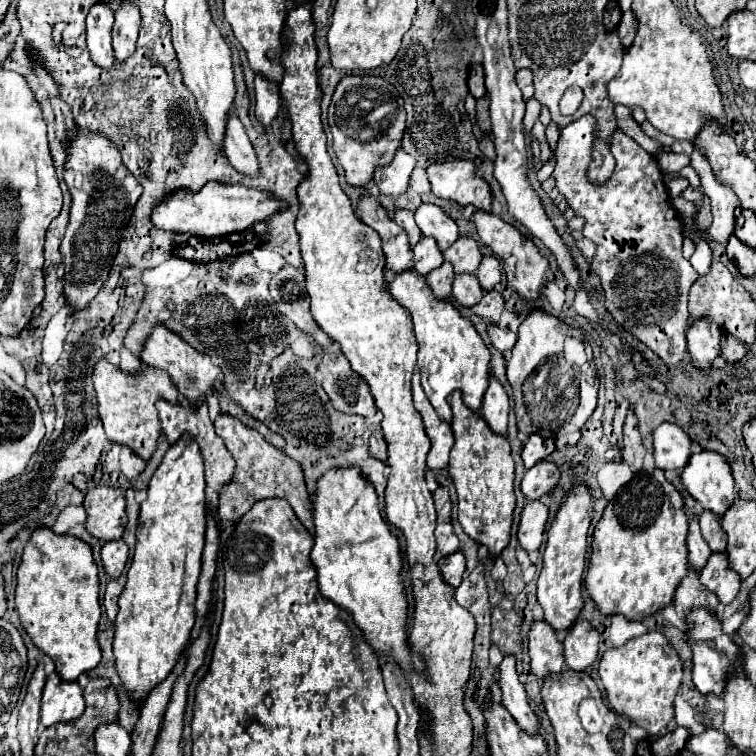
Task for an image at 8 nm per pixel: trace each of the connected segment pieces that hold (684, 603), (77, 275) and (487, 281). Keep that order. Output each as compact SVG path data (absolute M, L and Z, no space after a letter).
M689 569L687 577L679 583L677 591L675 591L675 597L673 597L673 605L677 609L677 615L681 621L687 621L687 613L697 607L697 609L707 609L709 613L717 613L717 607L719 607L719 599L717 595L713 595L709 589L705 589L699 581L699 575Z
M75 127L75 135L65 143L65 151L67 161L63 179L73 197L71 219L61 243L65 261L65 299L79 311L107 281L121 235L143 191L141 183L137 183L133 173L123 165L119 149L109 137L91 129L79 131L79 127Z
M483 257L481 261L481 267L477 271L477 279L481 283L481 287L485 291L491 291L495 289L495 285L499 283L501 279L501 269L499 269L499 261L495 257Z

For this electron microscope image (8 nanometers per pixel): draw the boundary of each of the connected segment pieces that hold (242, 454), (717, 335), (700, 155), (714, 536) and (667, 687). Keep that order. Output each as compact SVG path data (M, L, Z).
M227 413L217 417L215 431L223 439L225 447L229 449L229 453L233 455L233 459L237 463L233 483L229 487L225 487L221 493L221 501L219 501L221 527L235 525L253 507L253 503L257 503L261 499L283 497L289 501L289 505L293 507L295 515L305 525L305 529L313 535L313 503L309 499L311 495L307 491L301 465L295 459L287 457L281 449L277 449L271 443L267 443L265 439L261 439L261 435L257 435L257 431L253 431L251 427L245 427L239 419L235 419Z
M693 323L687 331L687 351L693 367L707 373L721 353L721 329L715 323Z
M695 149L691 155L691 167L697 171L699 179L701 179L701 189L703 193L711 199L711 213L713 213L713 225L709 229L709 237L719 241L719 243L727 243L727 239L733 235L733 227L735 227L735 207L739 205L737 195L733 193L731 187L721 185L709 165L707 155L701 149Z
M703 511L699 517L699 525L701 525L701 533L703 533L707 545L711 547L711 551L713 553L725 553L727 551L727 539L725 539L725 531L721 529L717 515L713 515L711 511Z
M649 631L629 639L621 647L607 649L599 663L599 677L607 689L611 707L627 715L635 725L651 735L661 735L673 719L673 699L683 679L683 667L677 651L659 631Z

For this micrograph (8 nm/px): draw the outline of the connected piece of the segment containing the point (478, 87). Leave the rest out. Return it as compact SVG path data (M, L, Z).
M475 63L469 71L469 91L475 99L483 97L487 93L485 89L485 73L483 73L483 67L479 63Z

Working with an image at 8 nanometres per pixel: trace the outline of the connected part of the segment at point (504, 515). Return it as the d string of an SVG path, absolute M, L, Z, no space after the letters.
M459 393L449 397L453 409L453 433L455 445L451 449L449 475L457 489L459 513L457 519L463 531L489 549L491 559L501 557L501 551L509 545L511 525L513 525L513 509L515 509L515 493L513 493L513 457L507 439L493 435L489 425L481 419L481 415L469 411Z

